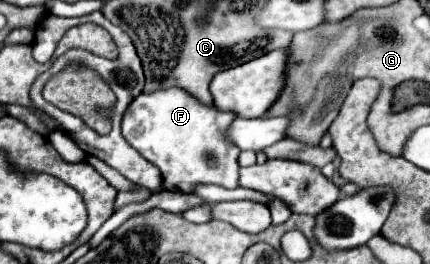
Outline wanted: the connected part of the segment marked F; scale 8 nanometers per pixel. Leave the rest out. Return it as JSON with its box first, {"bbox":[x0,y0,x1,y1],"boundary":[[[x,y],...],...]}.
{"bbox":[122,87,240,191],"boundary":[[[170,87],[140,93],[122,117],[122,135],[140,155],[144,155],[144,159],[162,171],[164,191],[176,191],[176,187],[178,191],[188,191],[182,189],[182,171],[186,171],[186,183],[212,183],[236,189],[240,149],[226,137],[226,129],[236,117],[236,113],[220,111],[214,105],[196,101],[196,97],[184,89]]]}

